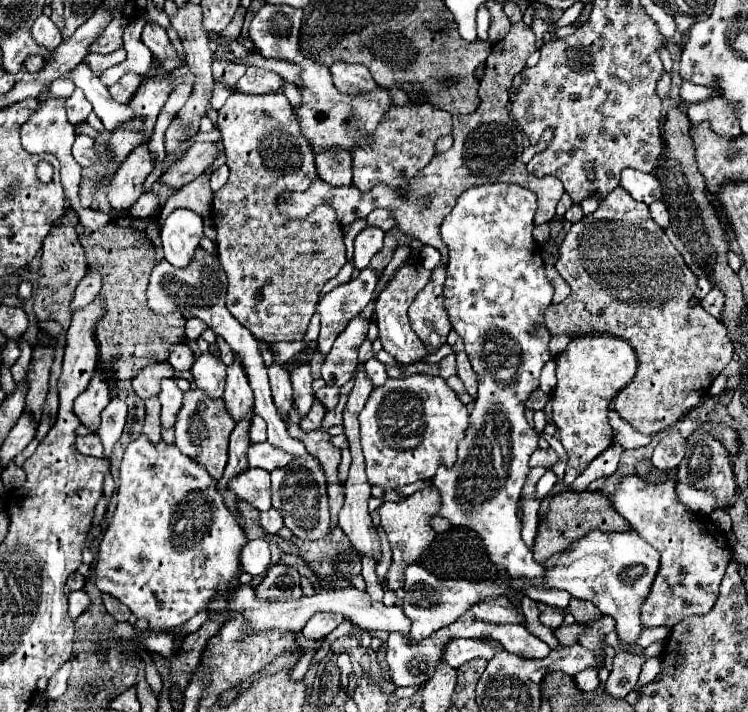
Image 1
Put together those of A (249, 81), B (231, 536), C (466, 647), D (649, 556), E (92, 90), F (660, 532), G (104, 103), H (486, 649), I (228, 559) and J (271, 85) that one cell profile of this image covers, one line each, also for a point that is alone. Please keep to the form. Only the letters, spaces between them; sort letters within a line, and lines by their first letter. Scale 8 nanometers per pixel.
A J
B I
C H
D
E G
F

